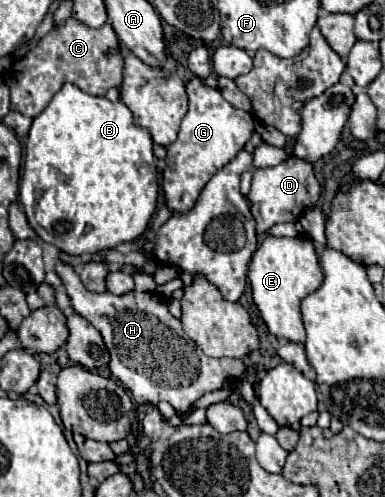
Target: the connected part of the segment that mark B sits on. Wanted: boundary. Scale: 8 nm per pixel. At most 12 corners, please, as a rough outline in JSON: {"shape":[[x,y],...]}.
{"shape":[[65,83],[19,201],[69,255],[137,239],[160,190],[125,103]]}

